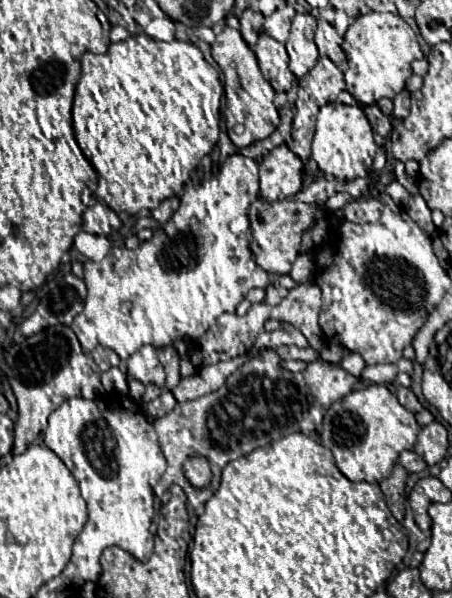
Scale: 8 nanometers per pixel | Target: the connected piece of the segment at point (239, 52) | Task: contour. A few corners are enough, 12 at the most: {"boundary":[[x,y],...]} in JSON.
{"boundary":[[239,31],[211,55],[225,75],[225,123],[243,149],[281,123],[275,89]]}

